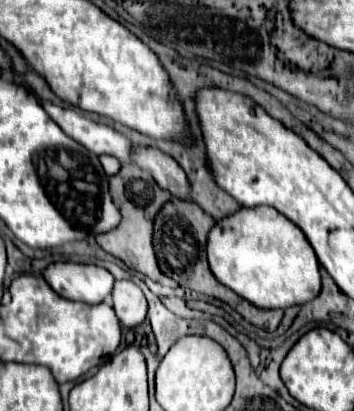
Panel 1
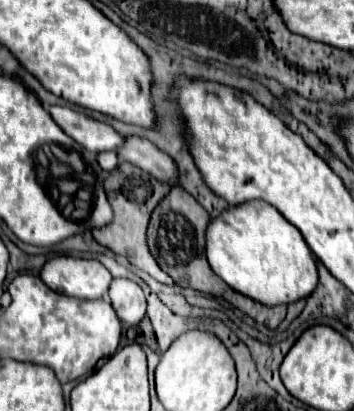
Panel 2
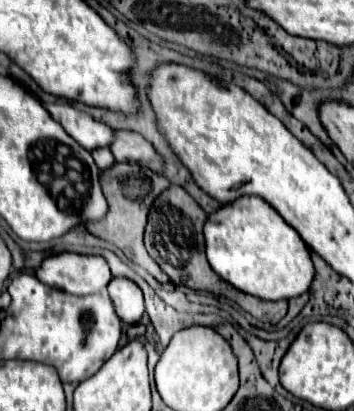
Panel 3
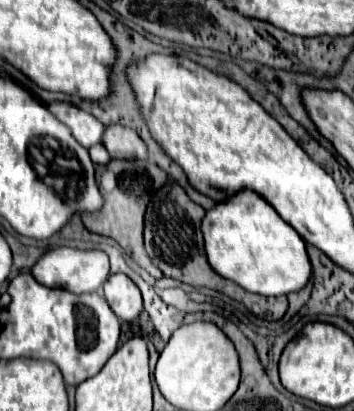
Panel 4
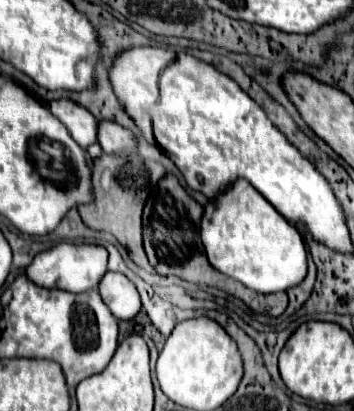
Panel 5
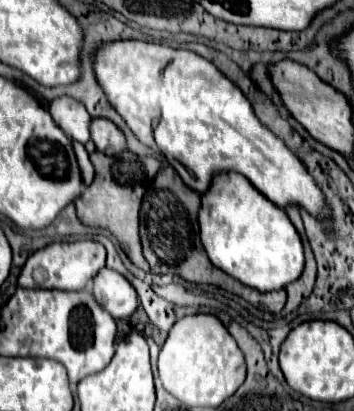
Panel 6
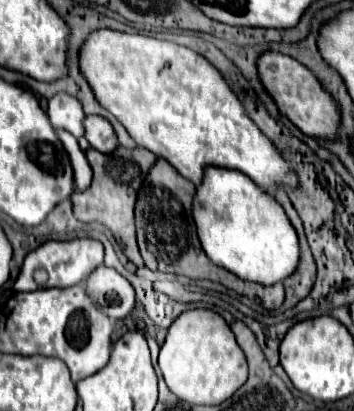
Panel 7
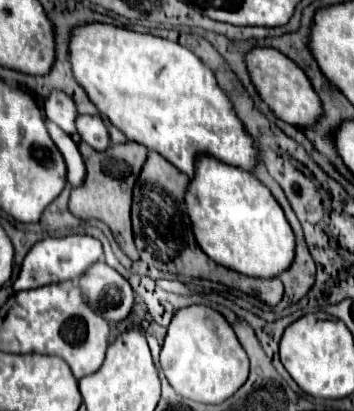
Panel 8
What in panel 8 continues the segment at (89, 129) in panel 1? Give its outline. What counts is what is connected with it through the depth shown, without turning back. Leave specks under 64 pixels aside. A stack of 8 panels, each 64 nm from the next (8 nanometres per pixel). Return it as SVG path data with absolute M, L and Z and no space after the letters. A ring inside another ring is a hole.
M50 92L44 98L44 114L48 120L52 120L54 124L58 124L64 132L74 134L76 132L76 104L72 102L72 98L66 92Z

